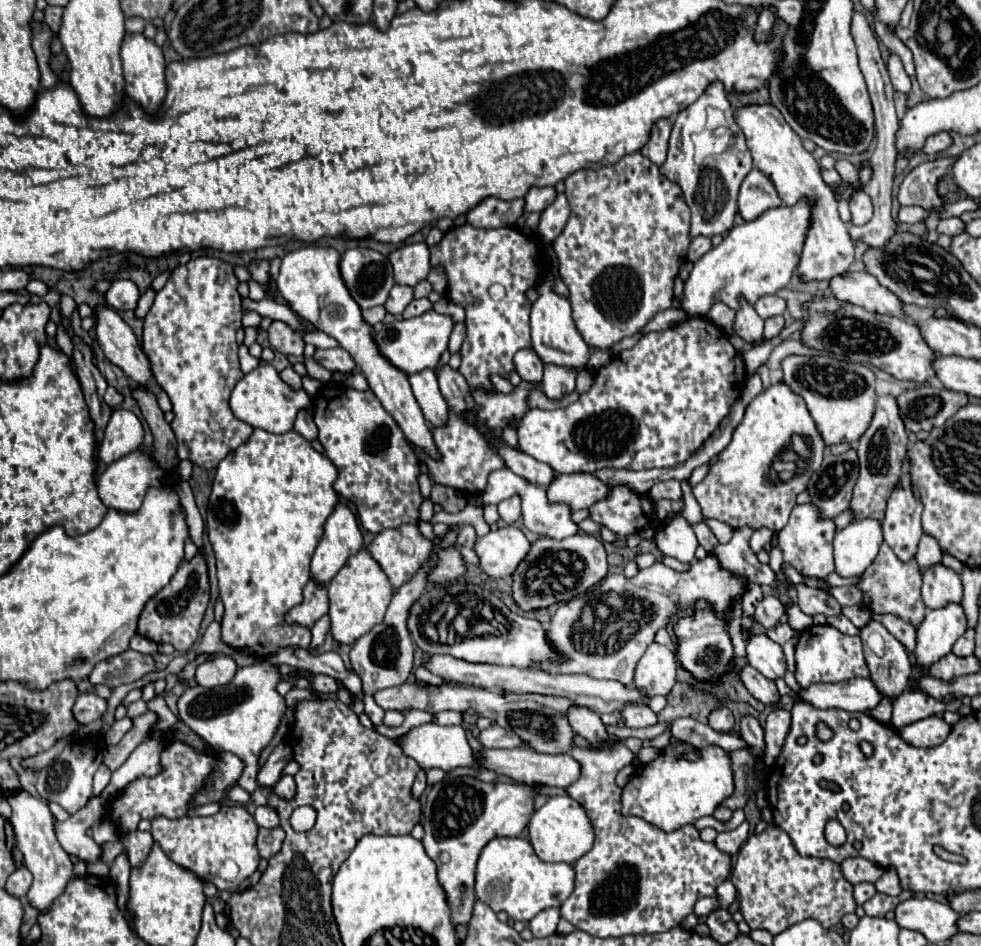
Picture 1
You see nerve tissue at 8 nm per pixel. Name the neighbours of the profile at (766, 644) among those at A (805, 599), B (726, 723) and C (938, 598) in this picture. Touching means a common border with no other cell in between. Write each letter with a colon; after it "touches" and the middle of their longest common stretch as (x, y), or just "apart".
A: apart
B: apart
C: apart

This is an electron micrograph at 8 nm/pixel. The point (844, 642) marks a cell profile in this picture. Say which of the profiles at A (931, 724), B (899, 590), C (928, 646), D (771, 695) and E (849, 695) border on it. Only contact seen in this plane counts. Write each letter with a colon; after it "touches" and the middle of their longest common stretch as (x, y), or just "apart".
A: apart
B: apart
C: apart
D: apart
E: touches (835, 683)

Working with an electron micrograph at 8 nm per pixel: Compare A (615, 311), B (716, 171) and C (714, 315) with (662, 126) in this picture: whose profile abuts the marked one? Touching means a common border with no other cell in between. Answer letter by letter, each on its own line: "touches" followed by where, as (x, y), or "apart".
A: touches (649, 159)
B: touches (668, 142)
C: apart

